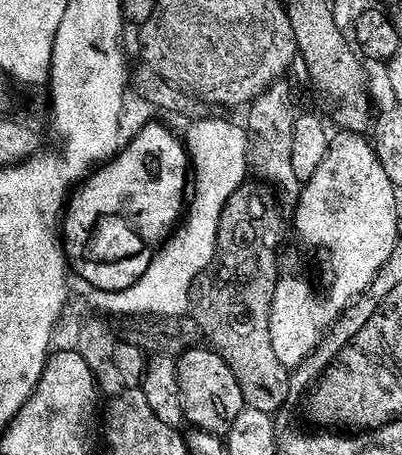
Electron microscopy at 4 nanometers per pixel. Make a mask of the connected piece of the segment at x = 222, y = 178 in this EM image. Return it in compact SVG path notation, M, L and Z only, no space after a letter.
M210 116L202 117L200 120L194 121L193 126L189 130L189 138L187 137L187 149L189 151L189 157L191 159L191 201L188 203L187 209L183 214L183 221L173 230L171 237L162 245L158 250L156 256L153 258L153 263L147 268L147 272L135 283L131 288L126 290L96 290L91 284L87 284L83 281L78 281L75 286L75 294L81 298L86 298L91 305L97 310L106 310L107 313L113 314L112 316L124 316L126 314L162 314L163 316L179 316L180 314L188 315L189 309L189 293L193 290L193 281L198 278L204 270L213 263L213 258L217 255L217 233L219 232L219 220L221 219L221 213L223 208L227 208L227 200L231 200L233 195L240 186L246 185L247 175L250 173L248 164L248 136L246 134L246 127L239 124L236 126L233 122L228 122L225 118L209 118Z

